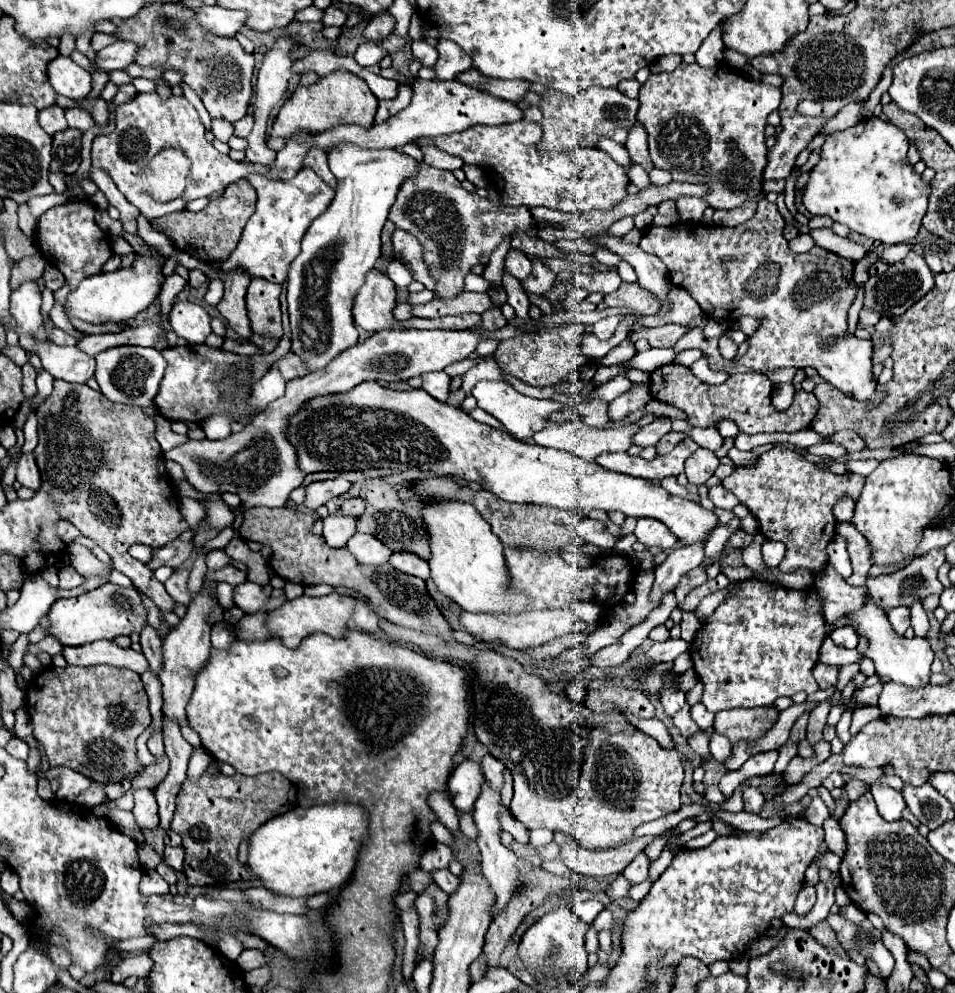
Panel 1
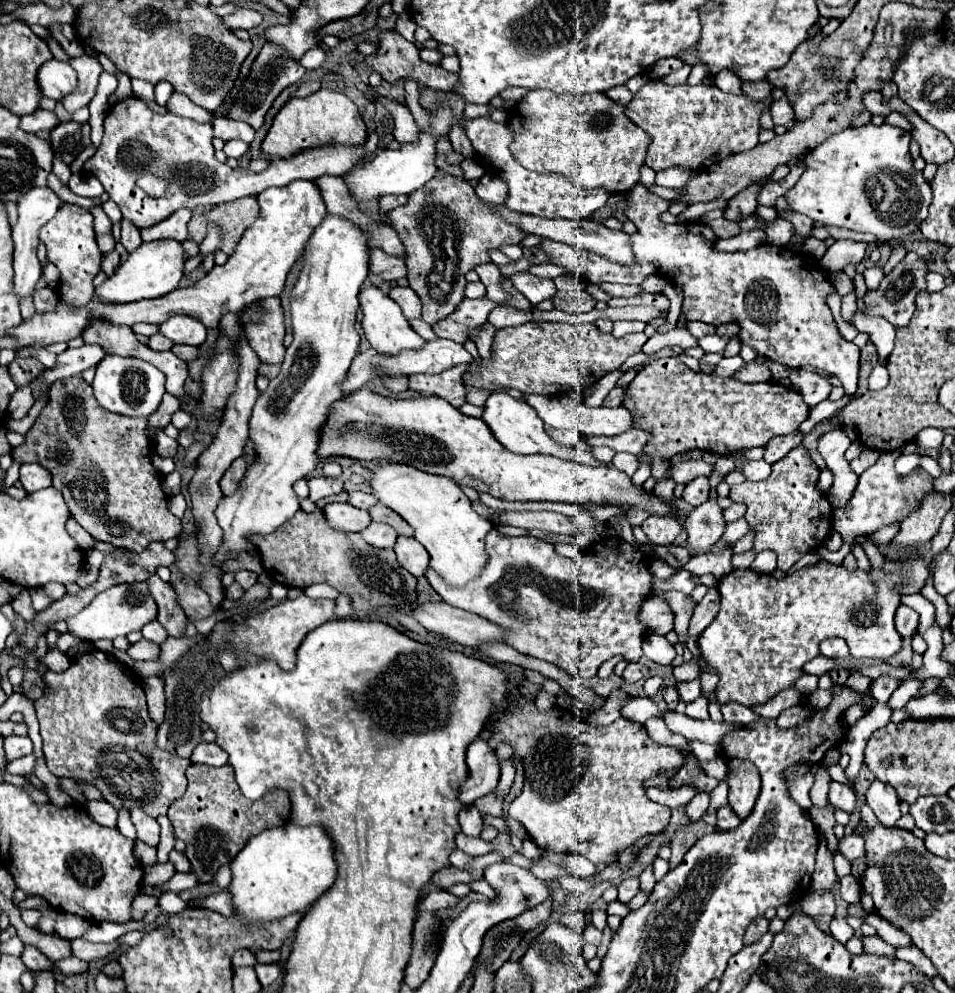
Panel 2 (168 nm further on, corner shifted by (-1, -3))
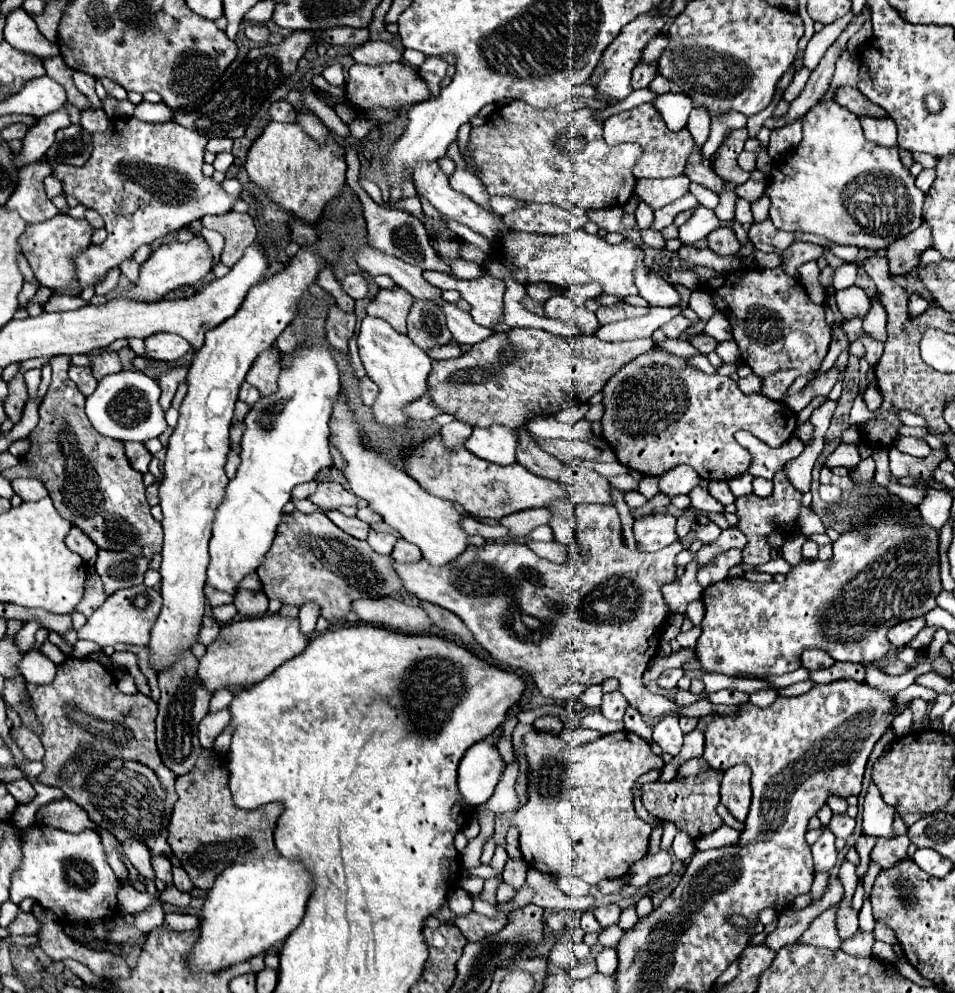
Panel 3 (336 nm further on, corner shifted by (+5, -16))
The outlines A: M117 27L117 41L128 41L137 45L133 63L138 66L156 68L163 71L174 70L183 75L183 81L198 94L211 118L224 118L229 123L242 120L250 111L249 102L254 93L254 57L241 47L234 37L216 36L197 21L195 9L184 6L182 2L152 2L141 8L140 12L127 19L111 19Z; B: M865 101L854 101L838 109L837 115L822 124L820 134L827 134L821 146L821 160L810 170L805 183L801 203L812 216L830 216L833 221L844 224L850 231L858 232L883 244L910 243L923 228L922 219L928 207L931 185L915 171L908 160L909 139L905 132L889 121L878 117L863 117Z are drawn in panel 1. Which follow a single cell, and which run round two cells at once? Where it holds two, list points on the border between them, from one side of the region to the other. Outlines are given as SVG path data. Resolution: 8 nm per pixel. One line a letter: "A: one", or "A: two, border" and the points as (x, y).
A: one
B: two, border (864, 118), (855, 125), (833, 131), (827, 135)

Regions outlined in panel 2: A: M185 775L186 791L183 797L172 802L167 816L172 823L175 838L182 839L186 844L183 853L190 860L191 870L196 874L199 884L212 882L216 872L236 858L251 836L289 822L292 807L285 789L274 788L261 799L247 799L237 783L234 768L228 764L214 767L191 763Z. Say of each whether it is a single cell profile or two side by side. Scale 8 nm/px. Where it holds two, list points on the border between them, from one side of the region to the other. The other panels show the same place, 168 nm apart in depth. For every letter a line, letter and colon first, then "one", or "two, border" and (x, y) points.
A: one

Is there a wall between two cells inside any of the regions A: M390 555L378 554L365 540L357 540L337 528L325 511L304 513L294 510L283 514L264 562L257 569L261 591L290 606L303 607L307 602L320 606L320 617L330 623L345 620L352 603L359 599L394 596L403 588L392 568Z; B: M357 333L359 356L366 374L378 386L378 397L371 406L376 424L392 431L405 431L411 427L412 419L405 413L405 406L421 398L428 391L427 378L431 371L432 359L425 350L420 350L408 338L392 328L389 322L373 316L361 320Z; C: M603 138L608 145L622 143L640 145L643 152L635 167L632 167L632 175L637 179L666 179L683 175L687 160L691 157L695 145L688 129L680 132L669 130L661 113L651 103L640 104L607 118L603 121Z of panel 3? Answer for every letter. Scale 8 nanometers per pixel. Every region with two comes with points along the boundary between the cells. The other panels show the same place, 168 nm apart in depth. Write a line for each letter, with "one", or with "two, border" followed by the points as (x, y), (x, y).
A: one
B: one
C: one

